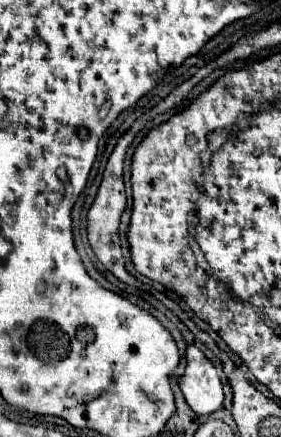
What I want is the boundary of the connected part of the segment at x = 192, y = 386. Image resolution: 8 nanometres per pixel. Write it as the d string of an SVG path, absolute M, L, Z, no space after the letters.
M196 346L186 350L186 370L180 376L180 390L196 414L212 414L222 406L224 392L214 364Z

